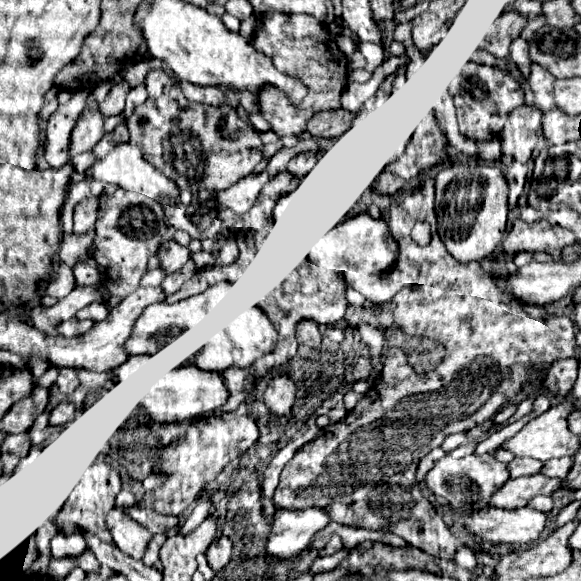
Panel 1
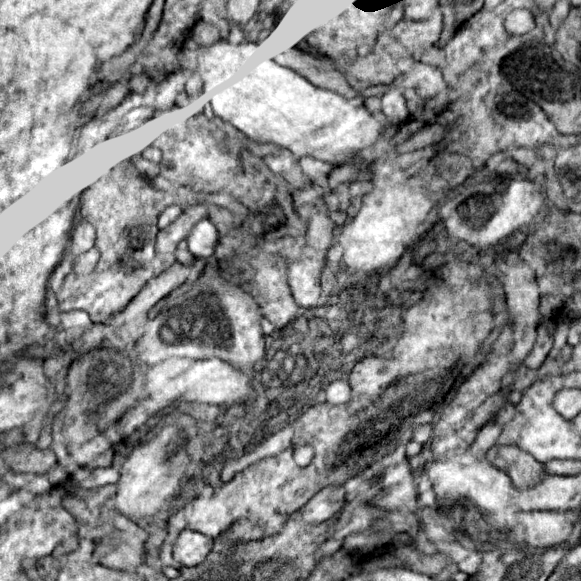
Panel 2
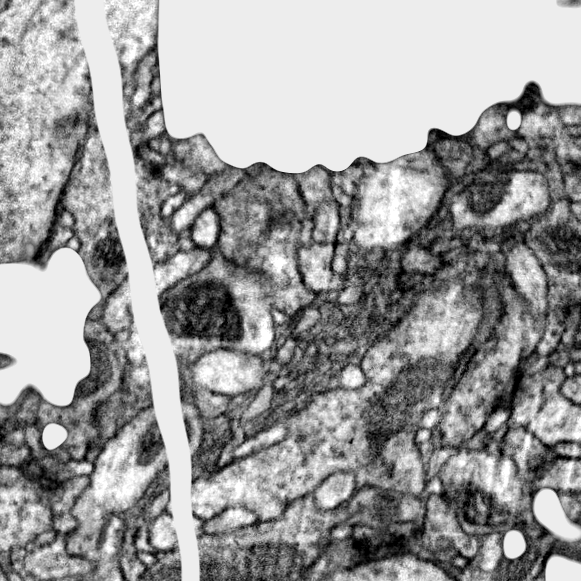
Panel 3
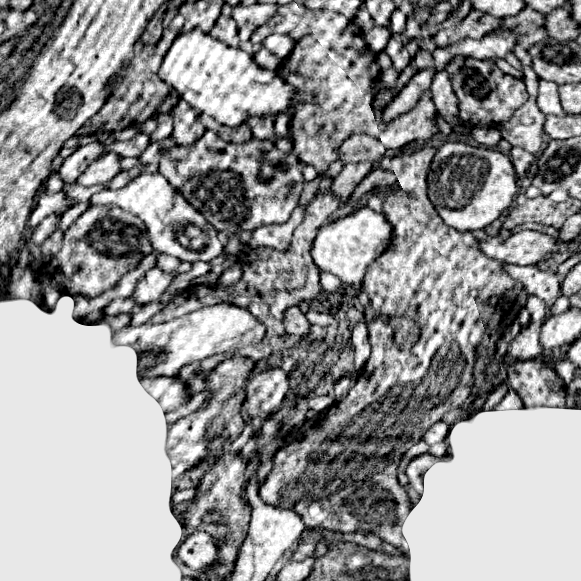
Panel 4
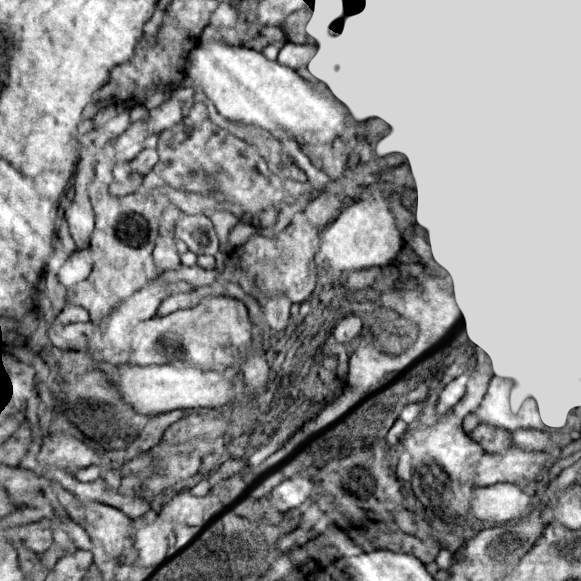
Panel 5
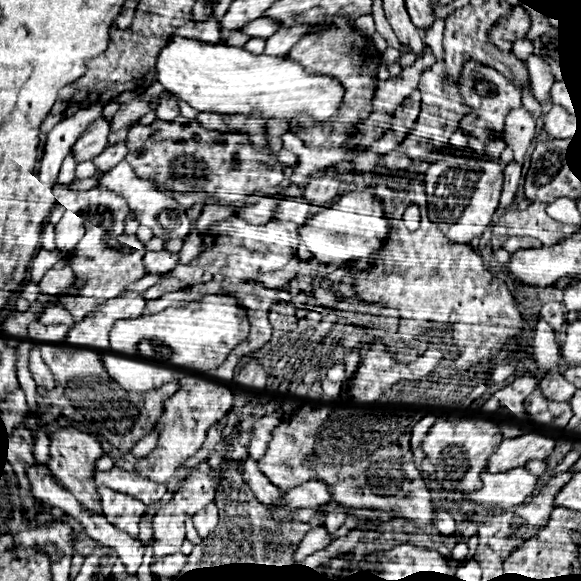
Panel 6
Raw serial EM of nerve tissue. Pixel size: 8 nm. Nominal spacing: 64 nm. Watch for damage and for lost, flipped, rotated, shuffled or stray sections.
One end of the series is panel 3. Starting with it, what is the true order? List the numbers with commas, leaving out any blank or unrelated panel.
3, 2, 5, 6, 1, 4

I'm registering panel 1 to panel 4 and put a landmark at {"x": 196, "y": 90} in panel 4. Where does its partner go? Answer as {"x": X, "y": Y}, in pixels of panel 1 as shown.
{"x": 162, "y": 45}

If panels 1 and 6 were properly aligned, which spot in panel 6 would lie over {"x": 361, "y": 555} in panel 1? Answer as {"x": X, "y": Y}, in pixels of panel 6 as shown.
{"x": 355, "y": 537}

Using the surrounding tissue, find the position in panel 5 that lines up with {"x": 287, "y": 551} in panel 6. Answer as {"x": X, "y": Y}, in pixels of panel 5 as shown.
{"x": 258, "y": 555}

